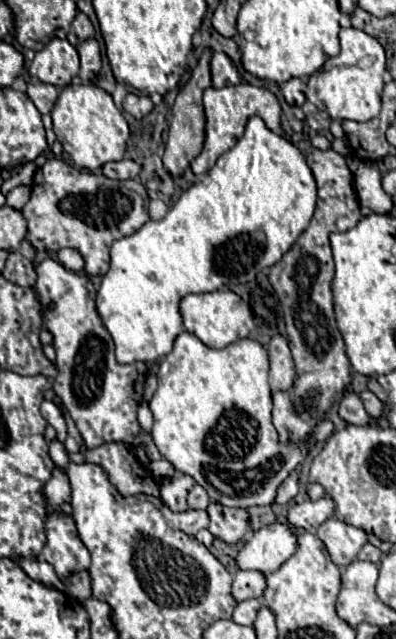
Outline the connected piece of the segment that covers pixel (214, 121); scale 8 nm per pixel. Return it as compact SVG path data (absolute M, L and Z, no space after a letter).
M247 83L229 85L229 87L223 87L223 89L209 87L203 93L203 107L205 107L205 145L203 145L203 151L197 155L197 159L191 163L191 169L193 169L195 175L207 173L213 167L213 163L237 143L237 139L243 135L245 123L253 115L261 117L273 133L281 133L279 101L265 87L253 87L253 85L247 85Z

